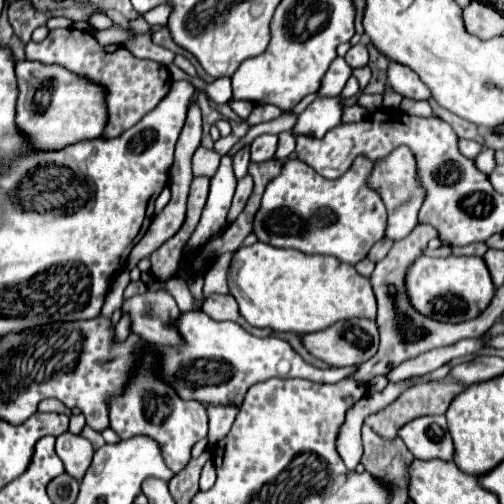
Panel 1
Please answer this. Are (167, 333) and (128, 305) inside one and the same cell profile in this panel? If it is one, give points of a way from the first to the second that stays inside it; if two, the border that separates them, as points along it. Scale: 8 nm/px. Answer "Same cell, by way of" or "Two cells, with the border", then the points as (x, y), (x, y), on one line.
Same cell, by way of (145, 323)

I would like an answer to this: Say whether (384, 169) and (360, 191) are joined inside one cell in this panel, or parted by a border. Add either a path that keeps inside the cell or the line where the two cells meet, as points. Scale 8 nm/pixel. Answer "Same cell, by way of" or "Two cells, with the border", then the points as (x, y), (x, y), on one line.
Two cells, with the border (367, 257), (370, 249), (384, 238), (388, 224), (388, 214), (383, 197), (370, 185), (374, 163)

